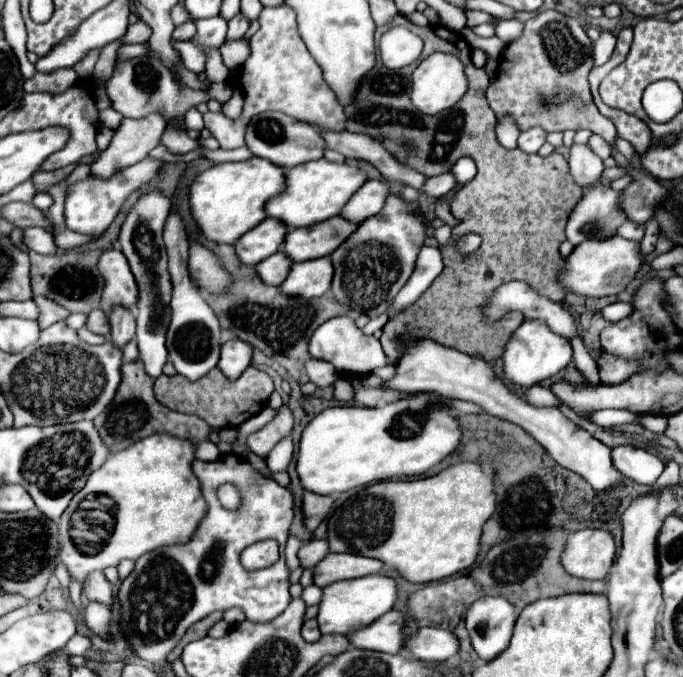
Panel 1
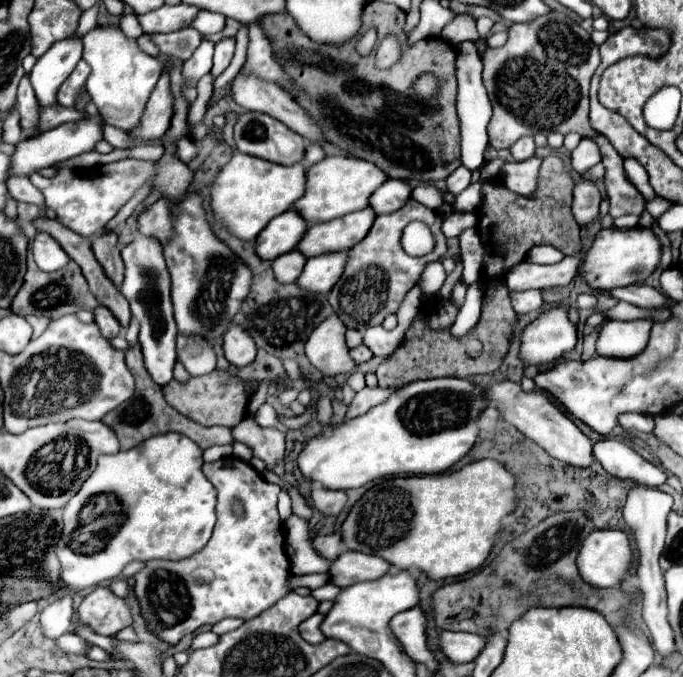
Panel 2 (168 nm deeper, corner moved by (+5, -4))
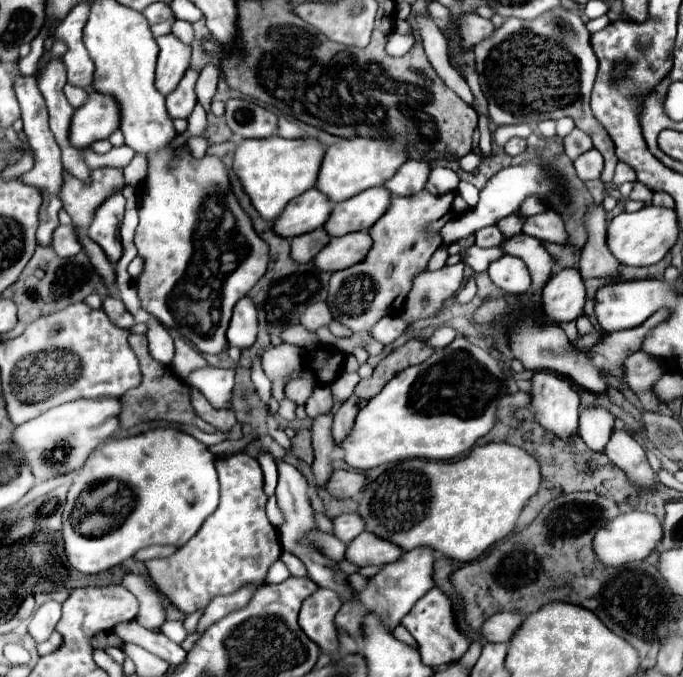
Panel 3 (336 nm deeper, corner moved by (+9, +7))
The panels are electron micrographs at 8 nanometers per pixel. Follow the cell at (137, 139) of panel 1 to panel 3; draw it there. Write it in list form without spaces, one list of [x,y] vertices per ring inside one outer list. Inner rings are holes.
[[[175,35],[157,37],[159,57],[157,57],[157,73],[155,73],[155,87],[161,95],[169,95],[177,83],[181,81],[183,73],[191,63],[191,47],[181,43]]]

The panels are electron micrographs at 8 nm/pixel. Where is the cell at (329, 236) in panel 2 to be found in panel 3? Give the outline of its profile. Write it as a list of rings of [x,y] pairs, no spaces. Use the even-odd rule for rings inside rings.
[[[375,187],[335,205],[323,225],[325,233],[339,237],[353,231],[367,231],[387,211],[389,197],[387,189]]]

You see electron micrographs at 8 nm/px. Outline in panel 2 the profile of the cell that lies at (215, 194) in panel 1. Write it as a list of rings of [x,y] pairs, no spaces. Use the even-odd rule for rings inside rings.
[[[233,112],[227,114],[227,126],[223,130],[225,142],[233,148],[233,158],[229,164],[219,172],[215,184],[211,186],[211,206],[215,212],[215,218],[223,222],[237,238],[241,240],[255,240],[259,232],[279,214],[287,212],[303,194],[307,184],[307,168],[303,162],[293,166],[283,164],[271,164],[269,160],[259,160],[257,156],[247,156],[239,152],[233,144]]]

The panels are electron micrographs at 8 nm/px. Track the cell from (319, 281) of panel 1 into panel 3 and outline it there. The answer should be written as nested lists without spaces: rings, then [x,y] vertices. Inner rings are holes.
[[[357,231],[357,233],[347,233],[343,237],[333,237],[327,247],[323,247],[313,263],[321,271],[335,273],[339,269],[347,269],[359,261],[361,257],[367,255],[367,249],[371,247],[371,237],[367,231]]]

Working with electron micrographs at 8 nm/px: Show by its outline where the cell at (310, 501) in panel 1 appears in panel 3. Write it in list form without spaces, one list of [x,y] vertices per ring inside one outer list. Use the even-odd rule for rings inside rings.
[[[333,471],[329,481],[325,483],[325,489],[329,495],[337,499],[355,497],[365,485],[365,477],[357,471]]]

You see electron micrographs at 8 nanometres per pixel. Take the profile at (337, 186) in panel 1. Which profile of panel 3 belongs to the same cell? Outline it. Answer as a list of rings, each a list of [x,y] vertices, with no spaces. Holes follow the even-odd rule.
[[[341,139],[339,143],[327,147],[315,189],[319,189],[331,203],[341,203],[359,195],[365,189],[383,185],[397,169],[403,165],[407,157],[403,157],[403,145],[395,145],[395,141],[371,141],[371,139]]]

